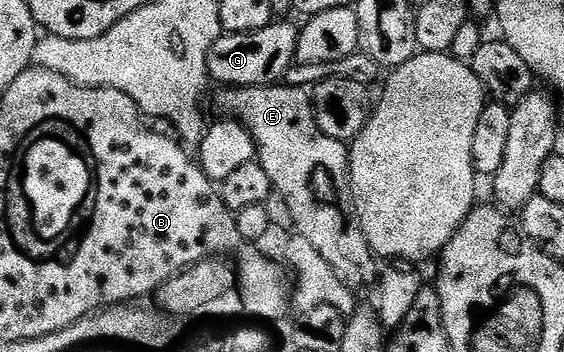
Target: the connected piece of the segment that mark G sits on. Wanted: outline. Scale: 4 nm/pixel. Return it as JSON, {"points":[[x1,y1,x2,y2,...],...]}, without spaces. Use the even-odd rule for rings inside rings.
{"points":[[276,19,271,24,261,27,261,31,248,33,224,33,213,43,207,57,207,72,212,82,220,81,223,87,246,87,249,85,270,85,278,82,295,61,295,48,299,38,299,29,291,26,287,19]]}

